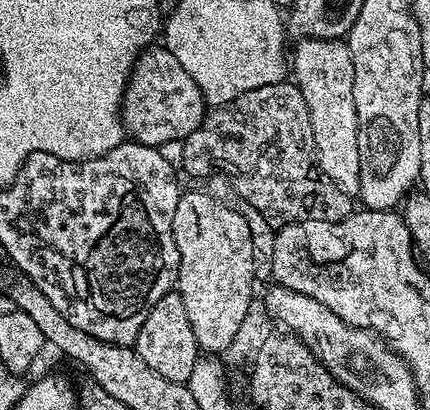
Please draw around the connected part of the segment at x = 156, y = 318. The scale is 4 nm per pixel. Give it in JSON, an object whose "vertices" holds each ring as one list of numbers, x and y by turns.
{"vertices":[[179,291,162,295,154,307,146,315,146,323,138,331,138,339,134,346,136,353,146,363,146,367,158,371,162,379,170,379,183,385,193,374,194,363,202,357,200,344,194,339,194,331,190,327,190,315,186,315,186,303,182,303]]}

